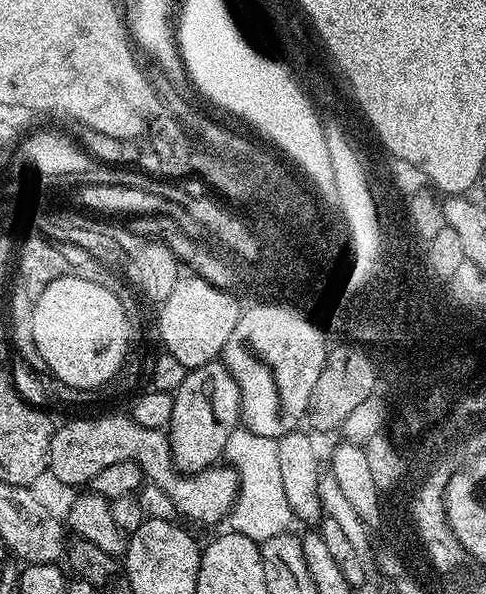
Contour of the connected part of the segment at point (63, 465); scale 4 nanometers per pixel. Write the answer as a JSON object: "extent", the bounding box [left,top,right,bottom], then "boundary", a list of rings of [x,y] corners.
{"extent":[47,413,239,522],"boundary":[[[126,413],[123,414],[107,414],[104,418],[75,418],[72,422],[65,423],[60,430],[58,427],[51,435],[51,447],[47,461],[50,477],[55,477],[63,486],[83,488],[92,482],[99,472],[104,471],[109,464],[138,462],[146,481],[160,486],[173,500],[176,511],[180,515],[188,514],[189,517],[196,518],[199,522],[219,522],[222,518],[224,521],[235,506],[235,497],[239,495],[239,476],[234,469],[227,464],[216,464],[196,474],[185,474],[176,468],[171,455],[170,437],[163,430],[145,428],[141,424],[137,424],[134,418]]]}

